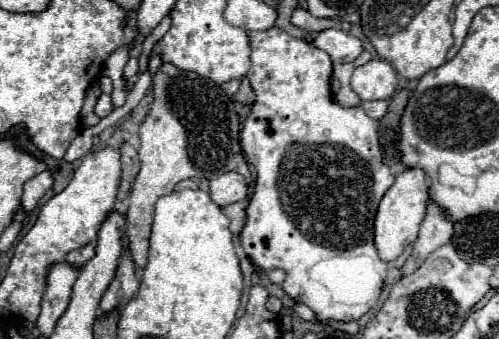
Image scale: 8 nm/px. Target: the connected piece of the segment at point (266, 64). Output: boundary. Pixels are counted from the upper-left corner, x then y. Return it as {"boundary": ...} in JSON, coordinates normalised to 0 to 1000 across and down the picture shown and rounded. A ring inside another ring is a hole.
{"boundary":[[[549,80],[549,86],[537,86],[537,91],[501,91],[497,109],[501,109],[501,145],[505,145],[505,162],[501,162],[505,198],[501,198],[493,227],[497,227],[501,251],[505,251],[505,263],[509,263],[509,274],[513,274],[513,298],[505,310],[501,339],[489,357],[485,398],[481,398],[481,428],[485,428],[493,475],[513,493],[513,540],[509,540],[509,563],[505,563],[509,575],[501,575],[501,593],[497,593],[497,611],[493,611],[493,652],[489,652],[489,670],[481,681],[485,735],[501,758],[501,770],[513,788],[529,794],[529,799],[565,794],[573,805],[573,823],[565,835],[569,864],[589,894],[617,900],[637,929],[641,947],[653,947],[653,941],[713,947],[725,929],[733,929],[758,894],[766,841],[774,829],[774,799],[778,799],[778,782],[758,758],[758,740],[754,740],[754,723],[749,723],[749,640],[754,640],[754,617],[758,617],[758,599],[770,581],[774,558],[782,558],[782,546],[790,540],[790,522],[786,522],[782,499],[766,475],[766,445],[762,445],[762,416],[758,416],[758,369],[762,369],[762,357],[737,345],[721,316],[693,322],[693,316],[685,316],[685,310],[677,310],[669,298],[665,263],[661,263],[665,180],[645,145],[637,145],[637,139],[629,139],[629,133],[605,121],[605,115],[581,109],[561,80]],[[597,428],[609,428],[613,445],[605,440],[605,451],[601,451],[601,445],[585,440],[585,434],[597,434]]]}

